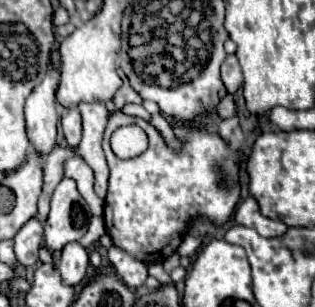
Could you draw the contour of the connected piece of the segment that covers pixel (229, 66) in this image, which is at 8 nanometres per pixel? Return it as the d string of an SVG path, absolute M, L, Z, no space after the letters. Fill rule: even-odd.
M228 55L226 61L222 63L222 81L228 93L236 93L236 89L242 85L242 71L240 71L236 55Z

